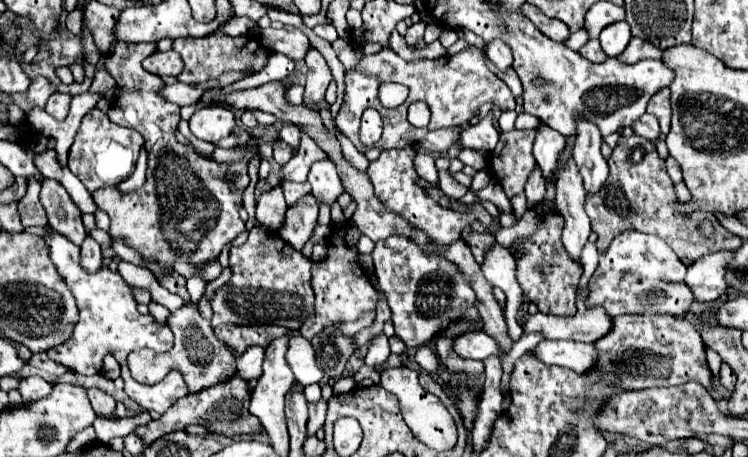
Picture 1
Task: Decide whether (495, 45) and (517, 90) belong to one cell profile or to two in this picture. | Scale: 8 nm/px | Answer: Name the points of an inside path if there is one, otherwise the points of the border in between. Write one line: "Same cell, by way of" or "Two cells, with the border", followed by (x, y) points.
Two cells, with the border (487, 57), (500, 72), (506, 72), (513, 68)

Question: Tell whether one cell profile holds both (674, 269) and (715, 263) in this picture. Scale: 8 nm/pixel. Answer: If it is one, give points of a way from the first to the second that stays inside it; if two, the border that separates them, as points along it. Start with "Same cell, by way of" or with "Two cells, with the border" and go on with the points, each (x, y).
Two cells, with the border (688, 265), (688, 271), (686, 277), (684, 278), (684, 282), (687, 285), (689, 285), (690, 290), (694, 293), (695, 300)

